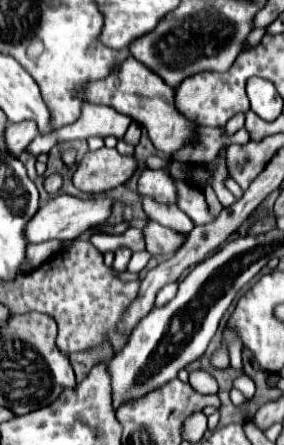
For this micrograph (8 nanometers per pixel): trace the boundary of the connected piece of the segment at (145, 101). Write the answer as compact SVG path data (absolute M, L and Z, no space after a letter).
M127 58L111 76L91 82L85 86L83 98L93 104L105 104L113 106L115 110L131 116L135 122L147 128L149 138L157 146L157 150L165 154L173 154L179 148L193 146L199 138L199 126L197 122L189 120L185 114L181 114L175 106L175 88L169 86L165 80L157 78L153 70L145 68L135 58Z

